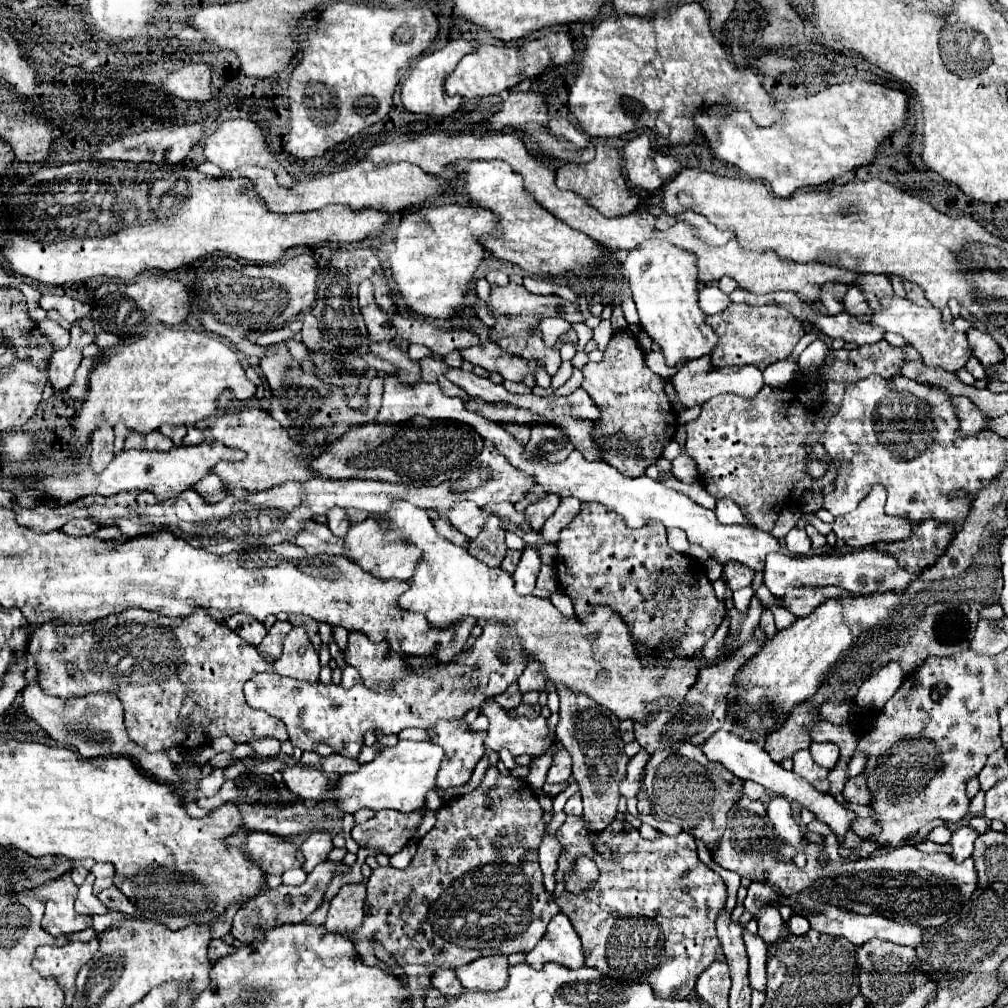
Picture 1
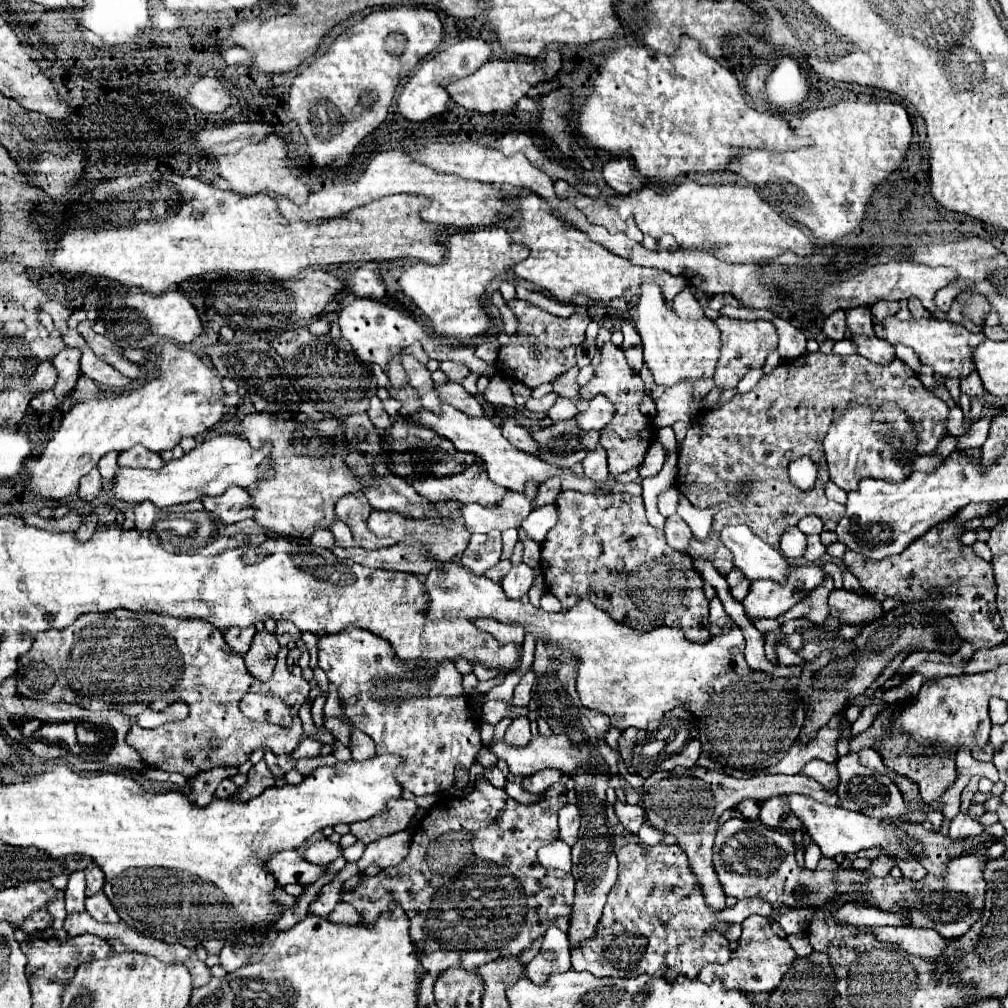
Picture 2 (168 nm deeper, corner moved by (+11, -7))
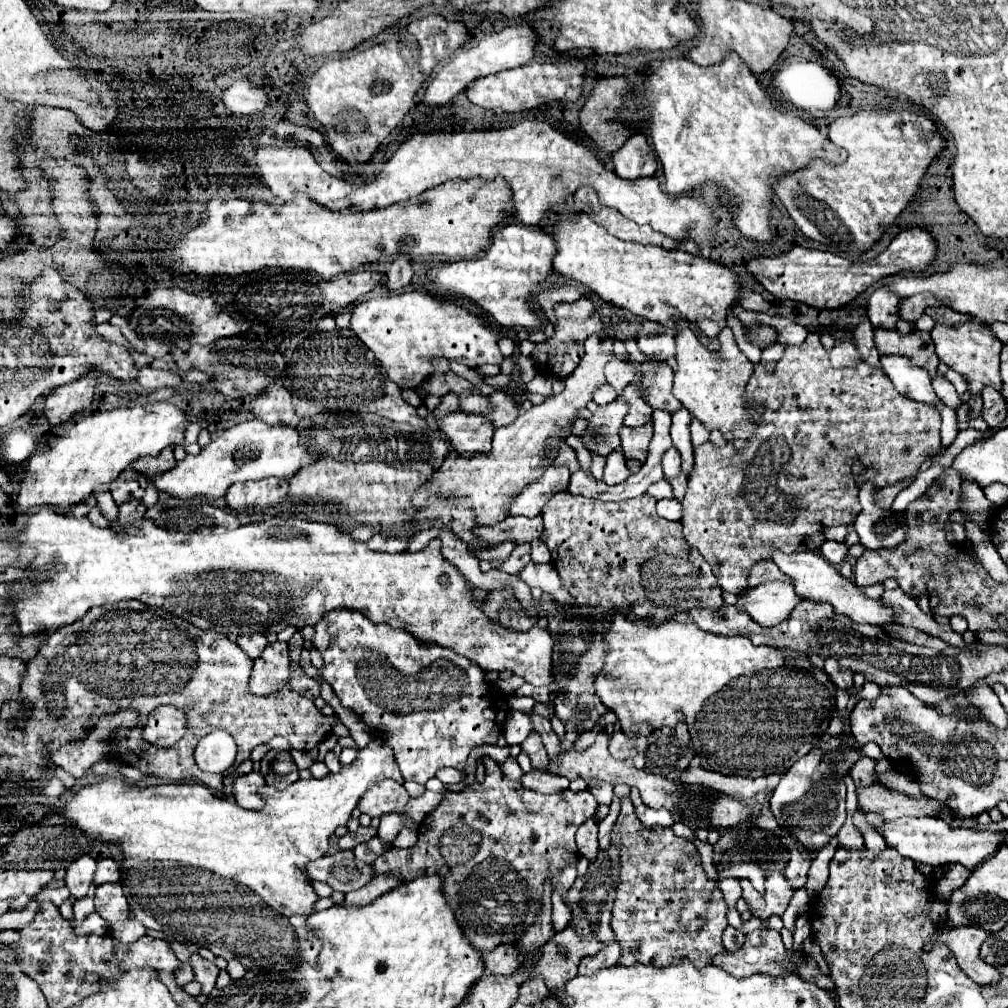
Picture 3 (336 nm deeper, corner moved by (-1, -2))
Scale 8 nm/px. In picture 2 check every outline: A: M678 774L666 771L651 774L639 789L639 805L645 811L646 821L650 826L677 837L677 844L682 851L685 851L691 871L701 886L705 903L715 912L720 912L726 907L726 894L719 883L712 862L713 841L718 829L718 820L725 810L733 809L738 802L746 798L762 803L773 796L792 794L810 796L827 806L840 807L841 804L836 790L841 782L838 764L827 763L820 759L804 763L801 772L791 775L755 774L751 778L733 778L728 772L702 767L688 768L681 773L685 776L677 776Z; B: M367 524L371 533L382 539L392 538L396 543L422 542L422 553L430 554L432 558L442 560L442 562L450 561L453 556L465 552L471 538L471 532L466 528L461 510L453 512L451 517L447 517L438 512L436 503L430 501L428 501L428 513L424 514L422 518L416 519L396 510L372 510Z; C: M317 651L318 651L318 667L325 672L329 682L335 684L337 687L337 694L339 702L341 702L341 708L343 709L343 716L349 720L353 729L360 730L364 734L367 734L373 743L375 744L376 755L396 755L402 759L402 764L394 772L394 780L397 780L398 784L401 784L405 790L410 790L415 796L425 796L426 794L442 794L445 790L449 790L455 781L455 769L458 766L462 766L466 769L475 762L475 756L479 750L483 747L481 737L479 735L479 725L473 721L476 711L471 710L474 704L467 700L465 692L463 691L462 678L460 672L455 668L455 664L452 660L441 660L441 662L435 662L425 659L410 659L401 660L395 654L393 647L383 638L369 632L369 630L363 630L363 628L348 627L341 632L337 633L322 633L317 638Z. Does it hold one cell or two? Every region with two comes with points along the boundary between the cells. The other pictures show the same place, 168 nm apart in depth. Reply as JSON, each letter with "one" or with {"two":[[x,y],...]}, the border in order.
{"A":{"two":[[801,773],[816,779],[827,789],[835,788]]},"B":"one","C":"one"}

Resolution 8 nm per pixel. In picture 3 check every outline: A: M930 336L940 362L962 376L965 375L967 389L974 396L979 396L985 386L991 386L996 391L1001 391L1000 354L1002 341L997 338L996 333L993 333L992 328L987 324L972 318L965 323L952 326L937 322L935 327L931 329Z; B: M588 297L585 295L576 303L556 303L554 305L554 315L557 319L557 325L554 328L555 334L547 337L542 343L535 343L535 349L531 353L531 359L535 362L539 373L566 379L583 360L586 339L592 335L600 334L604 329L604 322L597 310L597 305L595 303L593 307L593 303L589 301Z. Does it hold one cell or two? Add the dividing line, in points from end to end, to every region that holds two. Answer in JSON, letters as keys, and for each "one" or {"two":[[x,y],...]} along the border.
{"A":"one","B":"one"}

